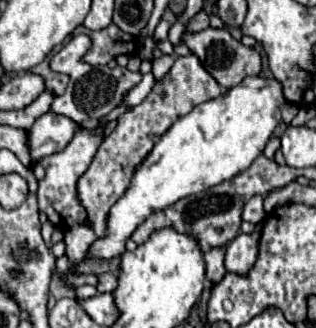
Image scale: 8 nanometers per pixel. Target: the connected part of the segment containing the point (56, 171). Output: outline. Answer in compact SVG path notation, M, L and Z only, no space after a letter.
M96 123L94 129L84 129L80 127L72 141L58 153L54 155L48 155L44 157L40 163L42 167L46 169L46 177L38 183L38 191L36 191L36 197L38 197L38 207L42 213L46 213L48 221L54 225L54 227L60 227L60 229L70 229L74 225L86 225L88 219L86 219L86 211L78 205L76 201L76 181L78 177L88 169L98 145L102 143L104 139L104 129L106 129L106 123Z

